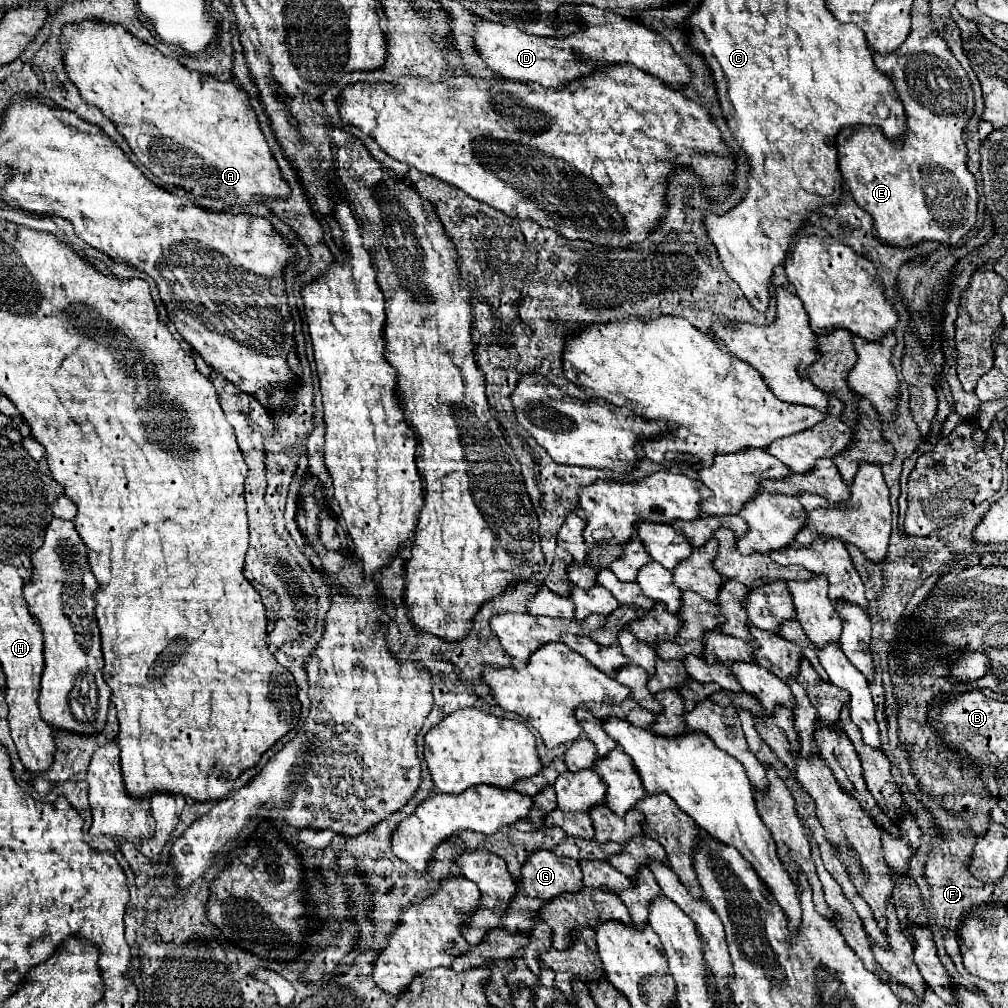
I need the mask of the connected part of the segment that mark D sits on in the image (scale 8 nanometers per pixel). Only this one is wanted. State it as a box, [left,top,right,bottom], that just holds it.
[476,5,692,89]

